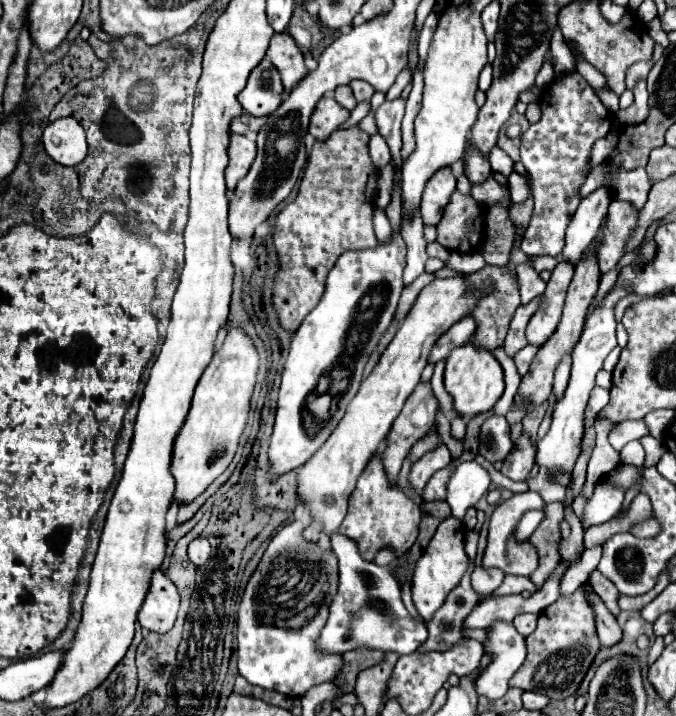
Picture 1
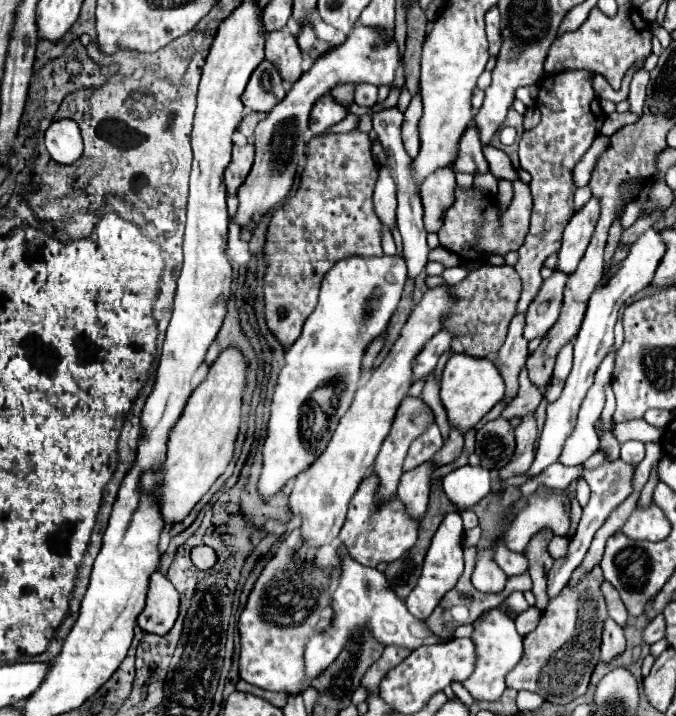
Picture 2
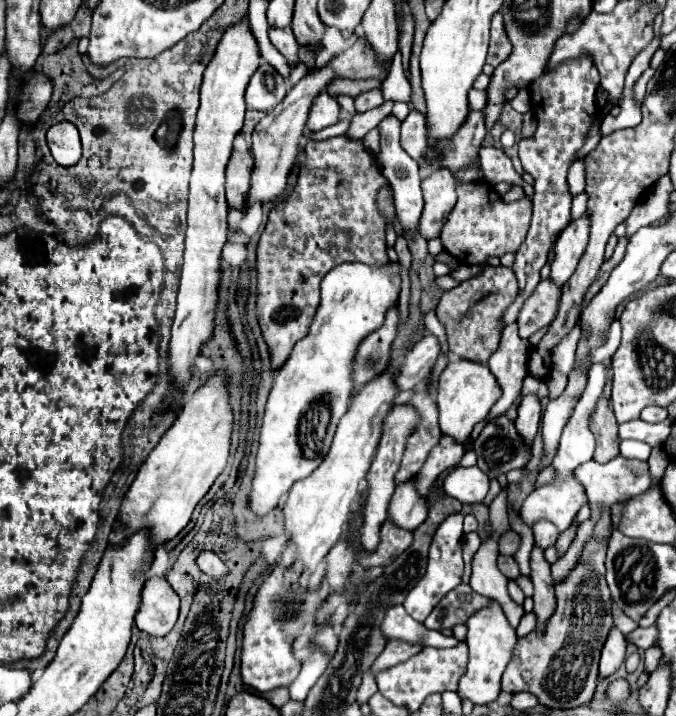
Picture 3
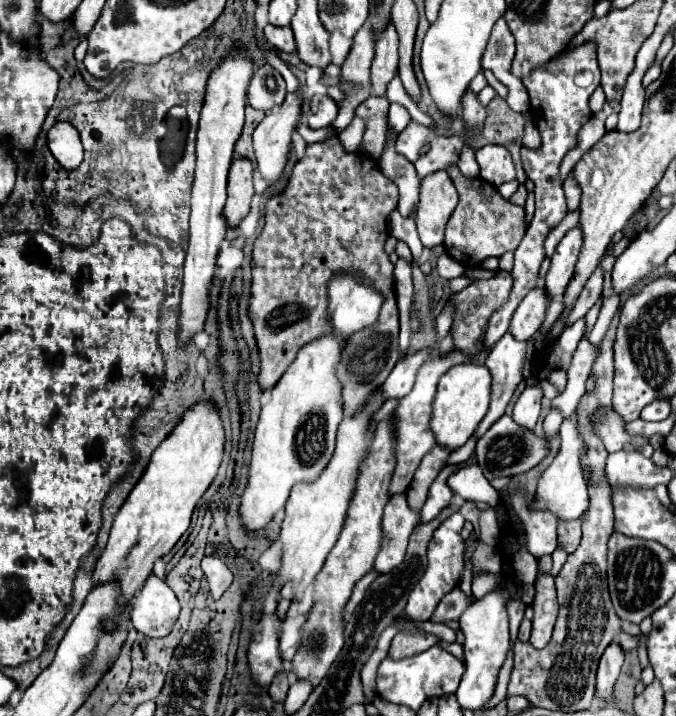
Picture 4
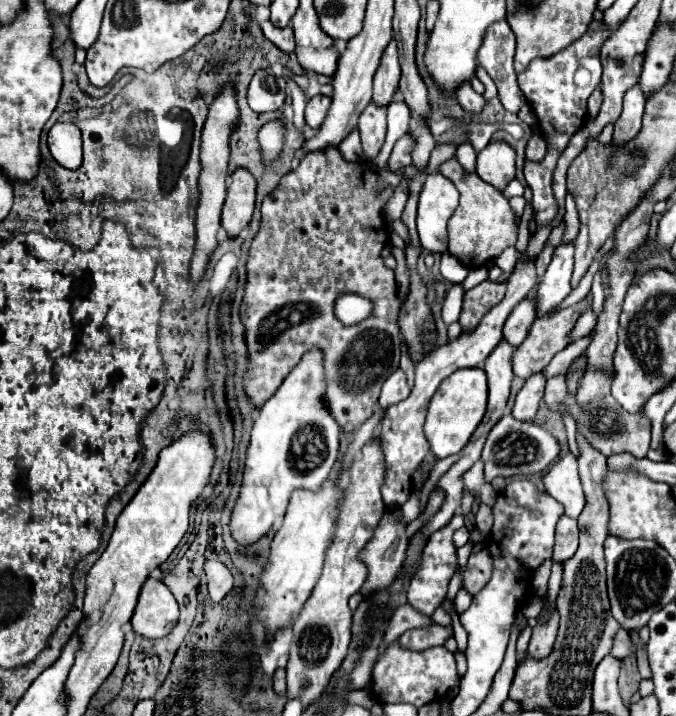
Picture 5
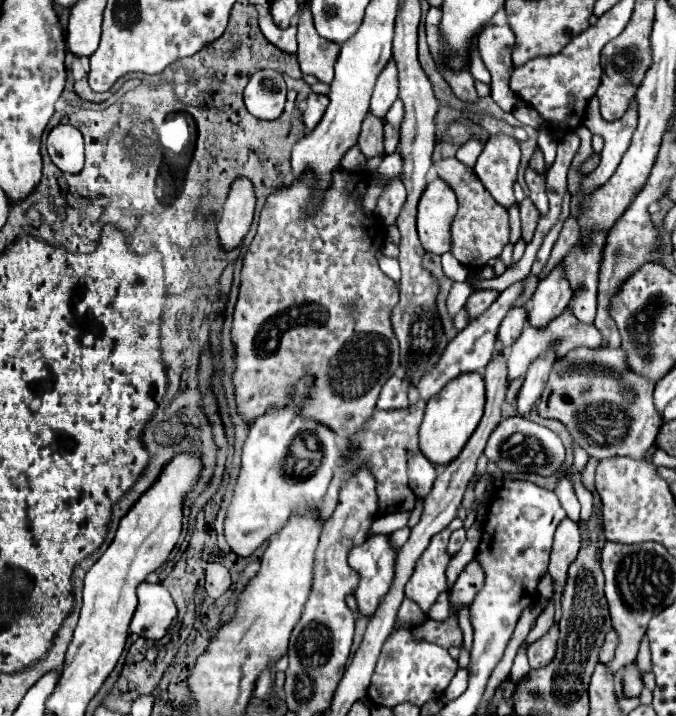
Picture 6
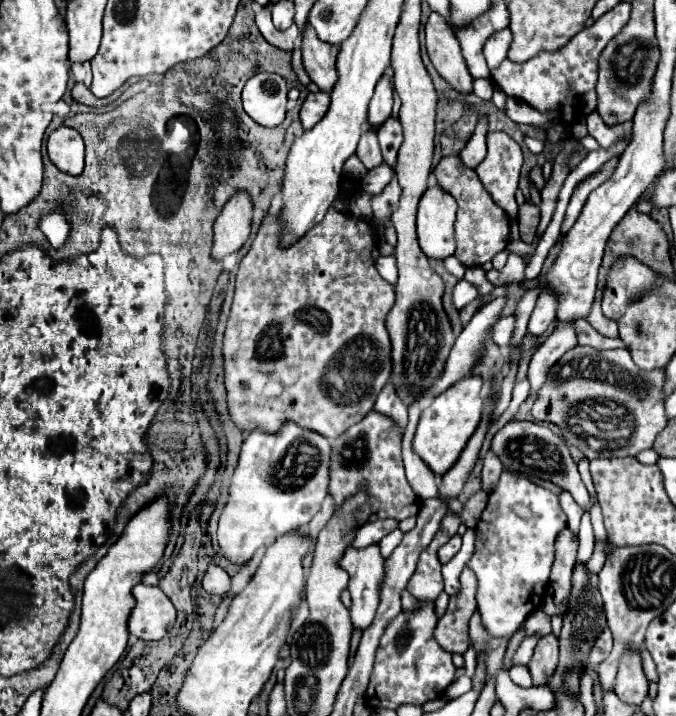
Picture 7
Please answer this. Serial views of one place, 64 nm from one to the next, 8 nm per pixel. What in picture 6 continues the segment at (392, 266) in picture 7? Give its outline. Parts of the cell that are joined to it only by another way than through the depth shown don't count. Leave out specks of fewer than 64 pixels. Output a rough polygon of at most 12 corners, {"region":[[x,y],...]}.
{"region":[[378,258],[380,269],[396,283],[401,269],[397,259]]}

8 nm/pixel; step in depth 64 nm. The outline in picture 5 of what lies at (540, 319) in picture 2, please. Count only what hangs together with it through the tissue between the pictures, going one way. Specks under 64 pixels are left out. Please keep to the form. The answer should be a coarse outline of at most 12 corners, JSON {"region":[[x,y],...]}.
{"region":[[522,300],[506,318],[504,340],[518,346],[536,320],[534,300]]}

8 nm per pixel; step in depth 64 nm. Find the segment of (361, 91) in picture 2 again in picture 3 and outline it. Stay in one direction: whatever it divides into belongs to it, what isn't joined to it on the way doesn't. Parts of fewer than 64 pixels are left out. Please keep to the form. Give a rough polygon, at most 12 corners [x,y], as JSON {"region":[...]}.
{"region":[[370,90],[356,100],[356,112],[378,108],[384,104],[382,92]]}

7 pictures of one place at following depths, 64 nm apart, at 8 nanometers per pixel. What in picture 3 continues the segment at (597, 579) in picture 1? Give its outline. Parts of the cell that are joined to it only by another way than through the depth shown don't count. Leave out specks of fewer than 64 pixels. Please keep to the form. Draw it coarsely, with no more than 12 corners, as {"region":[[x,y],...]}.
{"region":[[616,604],[614,620],[622,634],[630,634],[639,626],[630,620]]}

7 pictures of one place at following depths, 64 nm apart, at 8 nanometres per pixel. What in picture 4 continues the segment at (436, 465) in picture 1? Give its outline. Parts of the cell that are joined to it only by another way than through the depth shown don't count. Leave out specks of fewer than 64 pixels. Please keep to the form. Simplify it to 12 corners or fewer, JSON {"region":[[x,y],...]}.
{"region":[[392,496],[382,516],[374,572],[390,574],[406,554],[418,512]]}

